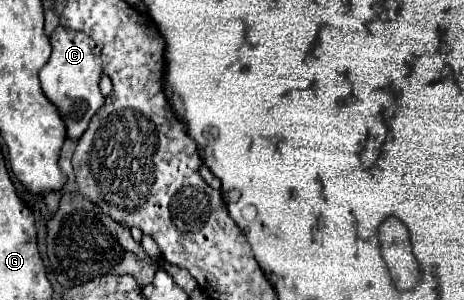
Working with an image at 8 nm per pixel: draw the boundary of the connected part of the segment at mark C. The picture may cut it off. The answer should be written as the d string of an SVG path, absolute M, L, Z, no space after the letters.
M57 25L51 33L51 45L53 53L45 67L39 71L43 93L51 99L51 103L57 105L61 111L65 123L67 123L67 135L71 139L79 139L83 131L87 129L91 117L95 111L103 105L105 97L99 91L99 79L101 79L101 47L85 33L67 29L63 25Z

